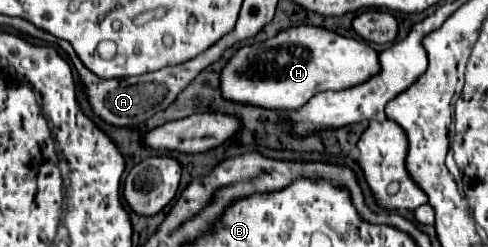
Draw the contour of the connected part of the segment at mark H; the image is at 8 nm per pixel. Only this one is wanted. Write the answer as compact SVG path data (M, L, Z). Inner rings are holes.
M301 25L281 31L277 37L267 39L263 43L241 47L221 71L221 91L223 97L237 103L253 103L265 109L299 109L319 91L329 91L329 89L337 91L337 89L355 87L357 83L365 83L365 79L371 79L377 71L379 71L379 53L371 49L367 43L341 37L321 27Z

